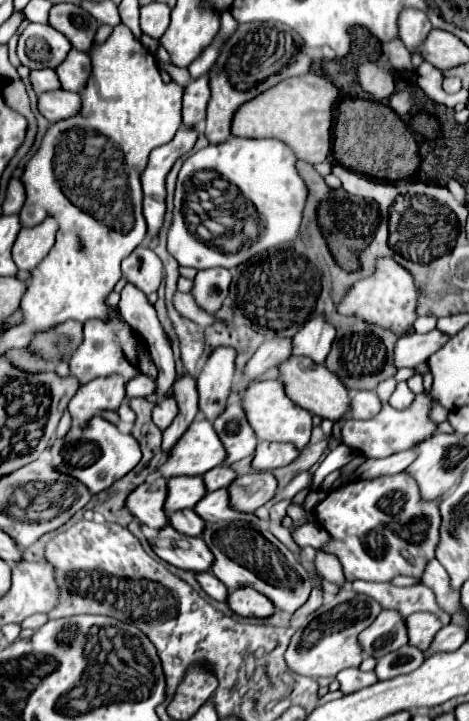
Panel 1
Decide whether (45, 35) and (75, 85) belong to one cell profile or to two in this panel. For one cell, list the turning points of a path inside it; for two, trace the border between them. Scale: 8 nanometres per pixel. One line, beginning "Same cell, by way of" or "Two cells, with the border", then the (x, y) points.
Two cells, with the border (55, 70), (56, 67), (60, 65), (62, 61), (64, 61), (66, 55), (69, 53), (69, 50), (72, 48)

